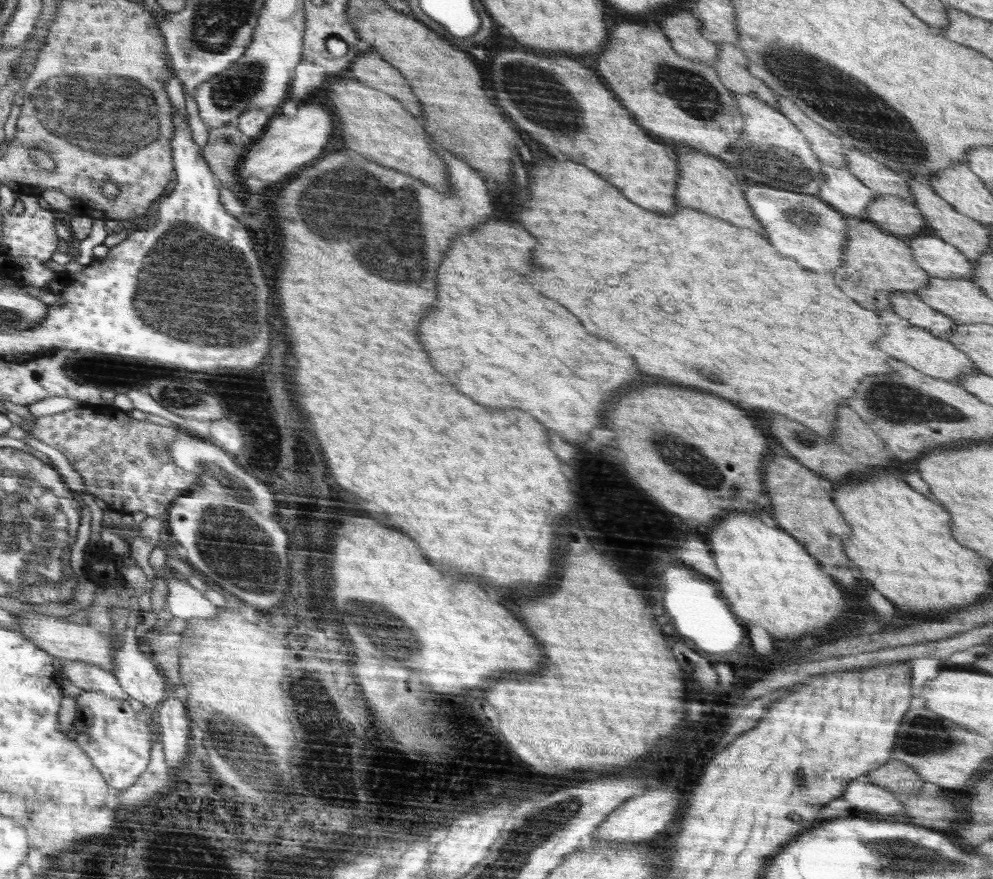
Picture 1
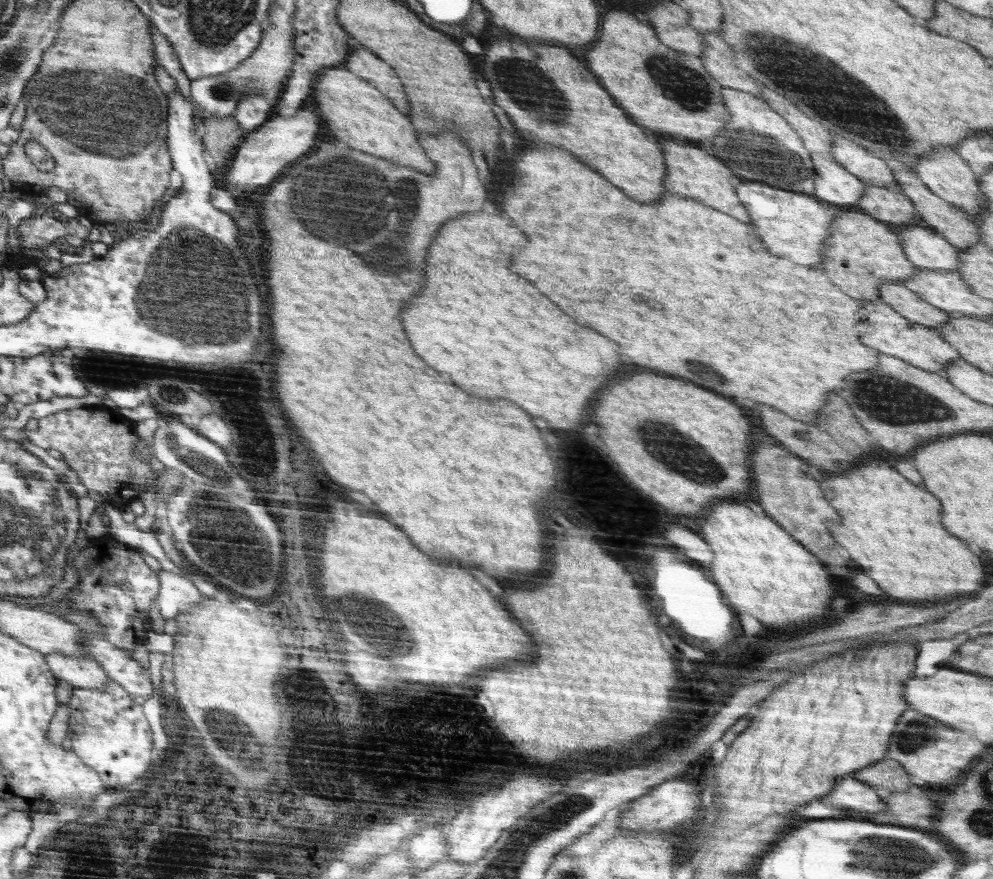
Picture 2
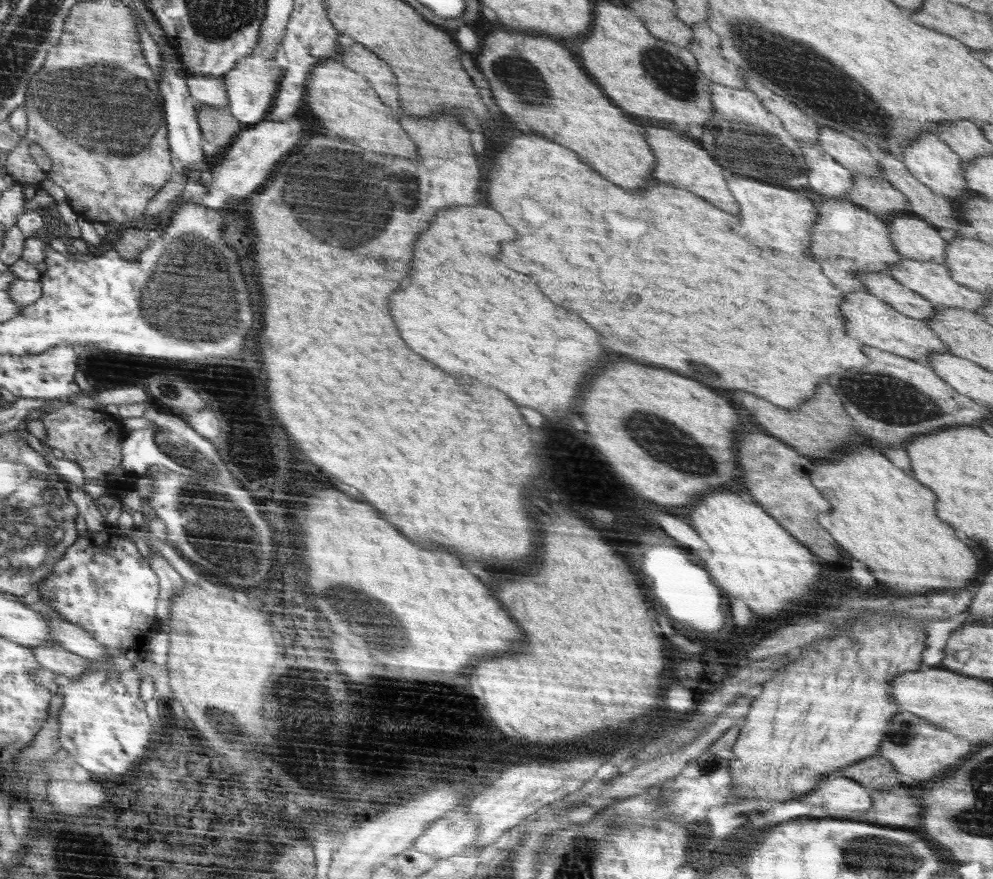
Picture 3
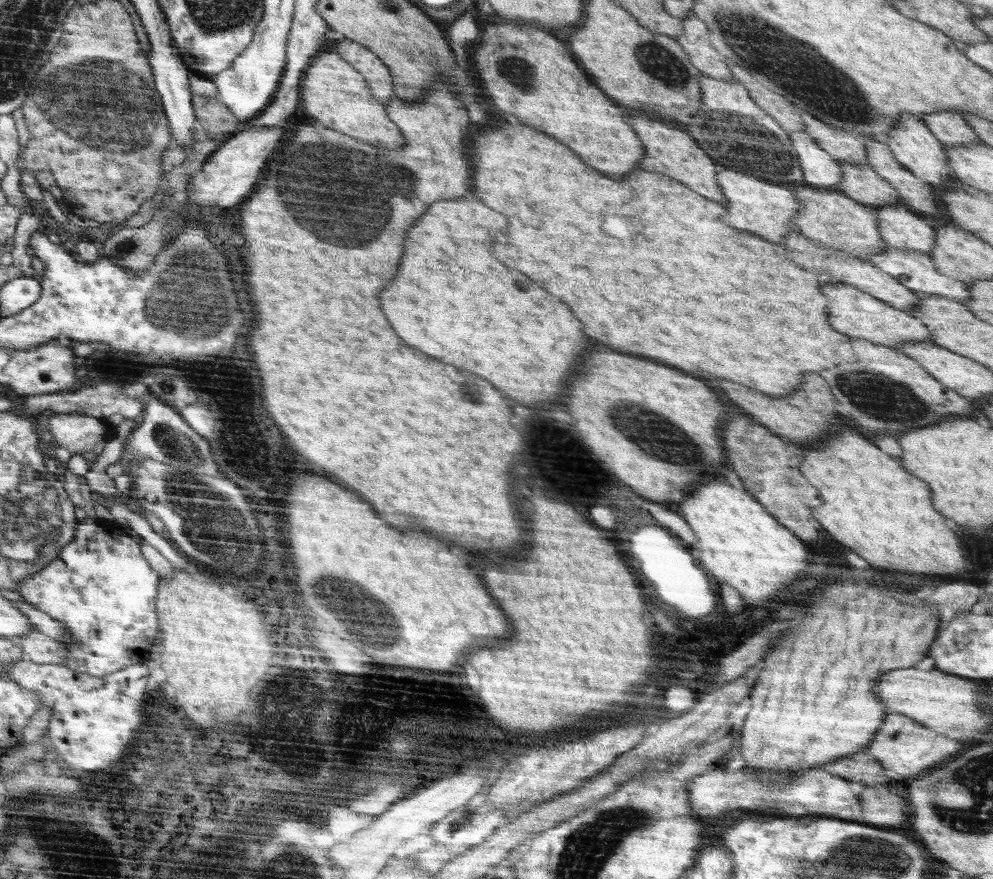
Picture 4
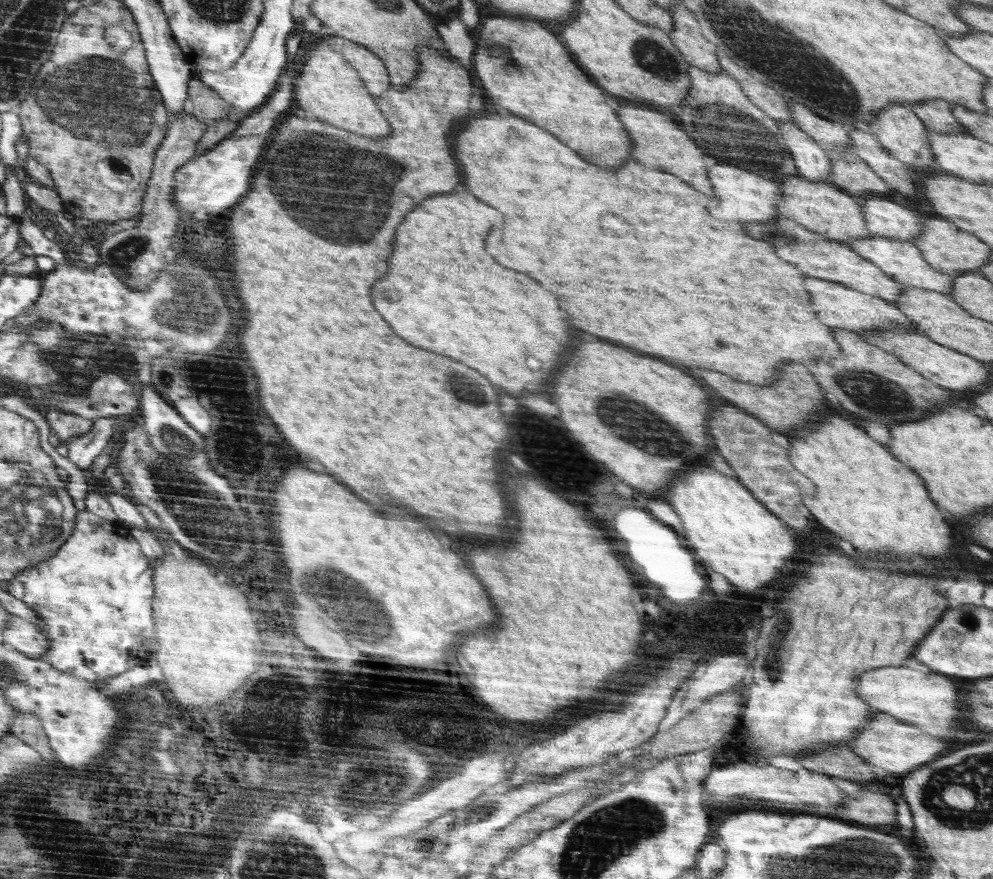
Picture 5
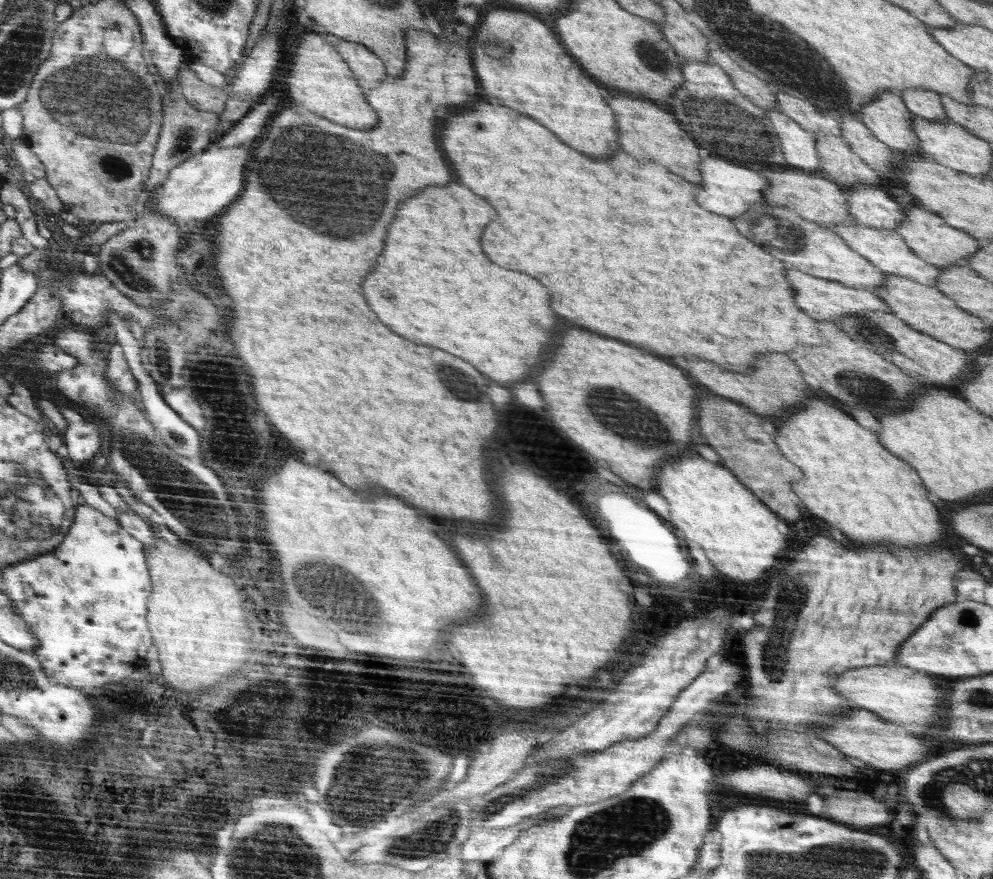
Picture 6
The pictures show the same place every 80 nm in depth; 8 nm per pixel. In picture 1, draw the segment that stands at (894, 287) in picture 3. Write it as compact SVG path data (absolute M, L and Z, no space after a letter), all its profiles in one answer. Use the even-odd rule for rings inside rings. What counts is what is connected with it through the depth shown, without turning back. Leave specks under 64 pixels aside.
M894 291L889 296L891 308L910 324L930 331L934 336L946 339L952 334L953 328L959 324L952 317L934 310L914 292Z

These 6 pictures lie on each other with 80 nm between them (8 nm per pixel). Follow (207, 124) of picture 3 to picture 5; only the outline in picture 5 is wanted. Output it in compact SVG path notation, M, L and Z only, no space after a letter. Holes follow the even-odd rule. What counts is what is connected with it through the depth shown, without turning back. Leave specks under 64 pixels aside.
M196 75L189 80L188 95L186 102L189 111L208 127L229 115L230 104L215 90L207 87Z

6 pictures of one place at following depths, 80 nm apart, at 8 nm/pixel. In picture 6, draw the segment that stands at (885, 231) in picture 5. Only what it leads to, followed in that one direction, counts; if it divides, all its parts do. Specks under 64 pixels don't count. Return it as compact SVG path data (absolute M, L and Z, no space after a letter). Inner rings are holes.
M852 186L843 189L849 204L848 212L858 224L895 230L901 223L904 208L884 190L872 186Z

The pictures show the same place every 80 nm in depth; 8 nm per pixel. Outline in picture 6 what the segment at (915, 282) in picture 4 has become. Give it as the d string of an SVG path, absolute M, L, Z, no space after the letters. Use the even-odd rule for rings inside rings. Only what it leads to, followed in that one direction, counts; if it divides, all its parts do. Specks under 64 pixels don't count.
M836 225L833 230L854 252L869 260L874 266L878 267L883 273L893 274L909 278L914 282L922 283L926 286L935 287L939 277L937 266L922 260L912 249L903 241L903 238L895 230L886 230L878 227L864 225Z

